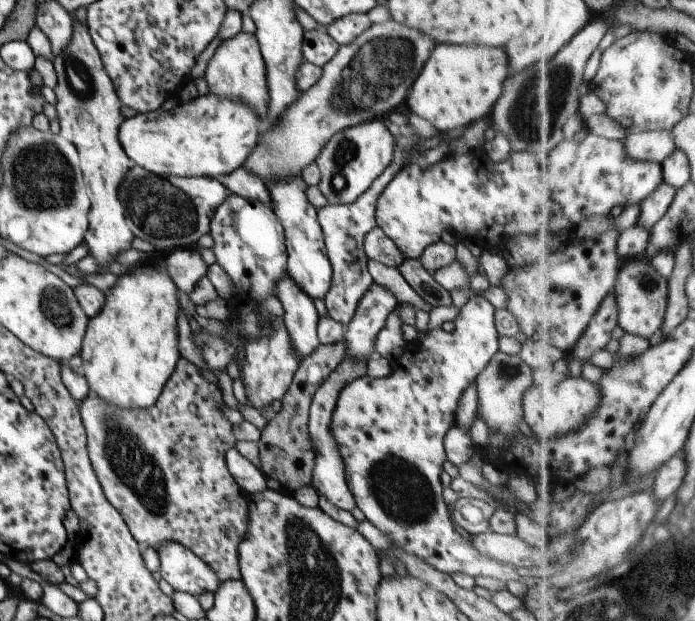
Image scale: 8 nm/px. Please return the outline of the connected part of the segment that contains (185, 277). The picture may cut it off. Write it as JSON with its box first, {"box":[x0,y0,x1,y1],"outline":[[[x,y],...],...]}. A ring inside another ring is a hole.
{"box":[163,247,209,297],"outline":[[[197,247],[192,249],[174,249],[163,259],[167,271],[176,286],[189,297],[196,283],[207,276],[209,266],[202,259]]]}

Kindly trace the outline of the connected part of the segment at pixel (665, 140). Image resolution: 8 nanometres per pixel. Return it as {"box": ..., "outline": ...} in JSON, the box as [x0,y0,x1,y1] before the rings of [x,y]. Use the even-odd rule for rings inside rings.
{"box":[625,131,678,163],"outline":[[[652,131],[652,132],[641,132],[640,134],[630,135],[625,146],[628,146],[627,153],[640,161],[650,161],[655,163],[662,163],[678,148],[677,142],[675,141],[674,134],[668,131]]]}

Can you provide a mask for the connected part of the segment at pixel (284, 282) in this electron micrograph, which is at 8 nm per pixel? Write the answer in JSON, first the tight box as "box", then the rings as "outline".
{"box":[275,274,319,359],"outline":[[[286,274],[275,284],[275,296],[280,300],[285,313],[286,328],[297,350],[299,359],[307,357],[319,345],[317,324],[319,315],[314,301]]]}

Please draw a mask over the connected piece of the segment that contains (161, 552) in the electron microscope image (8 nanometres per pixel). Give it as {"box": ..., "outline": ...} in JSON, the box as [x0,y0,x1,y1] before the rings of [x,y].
{"box":[155,542,222,597],"outline":[[[163,542],[155,551],[160,561],[159,578],[164,578],[175,591],[198,597],[203,592],[215,592],[222,585],[212,567],[184,545]]]}

